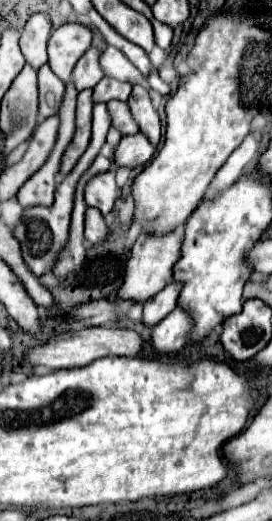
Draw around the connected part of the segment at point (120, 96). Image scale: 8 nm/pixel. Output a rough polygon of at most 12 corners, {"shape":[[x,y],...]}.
{"shape":[[104,77],[94,87],[94,103],[126,101],[130,83]]}

